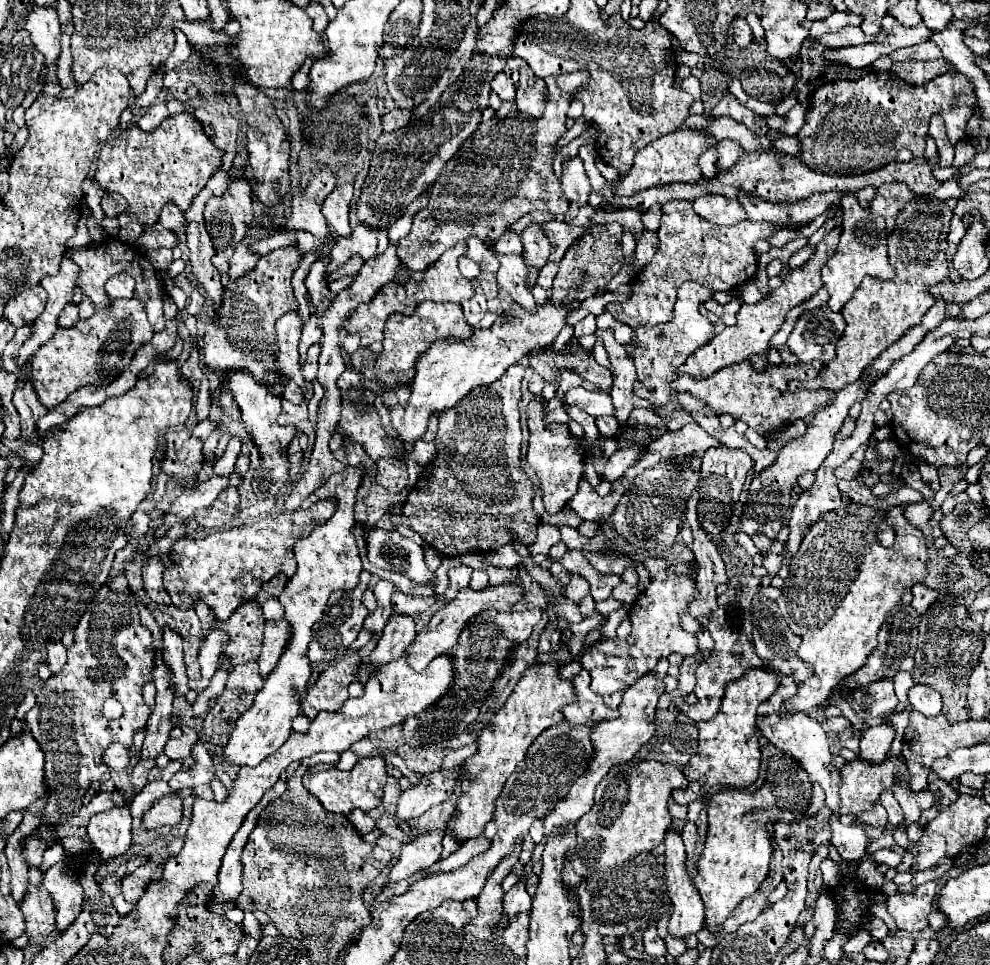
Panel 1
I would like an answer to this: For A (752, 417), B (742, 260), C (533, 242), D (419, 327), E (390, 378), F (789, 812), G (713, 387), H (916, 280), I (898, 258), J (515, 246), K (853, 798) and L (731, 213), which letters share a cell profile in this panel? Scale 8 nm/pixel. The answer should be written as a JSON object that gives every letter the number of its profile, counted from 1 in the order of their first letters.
{"A":1,"B":2,"C":3,"D":4,"E":4,"F":5,"G":1,"H":6,"I":6,"J":7,"K":8,"L":9}

